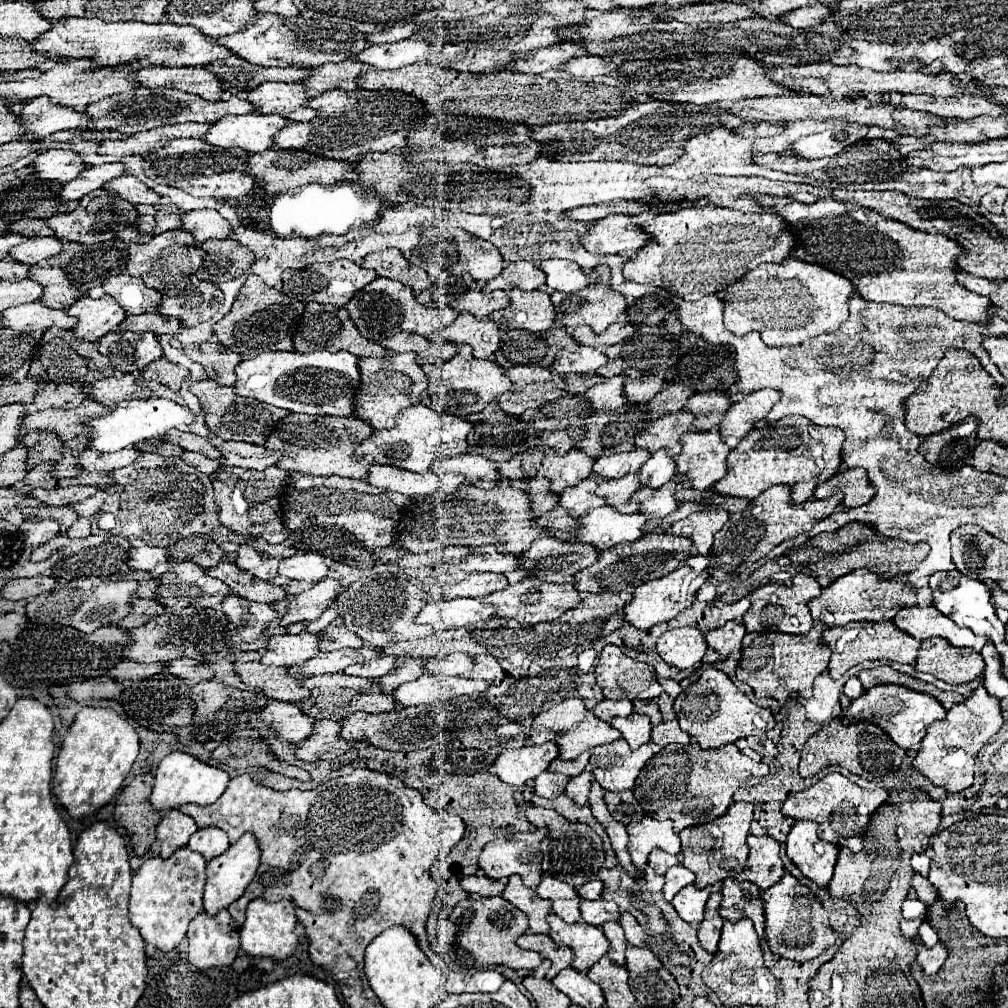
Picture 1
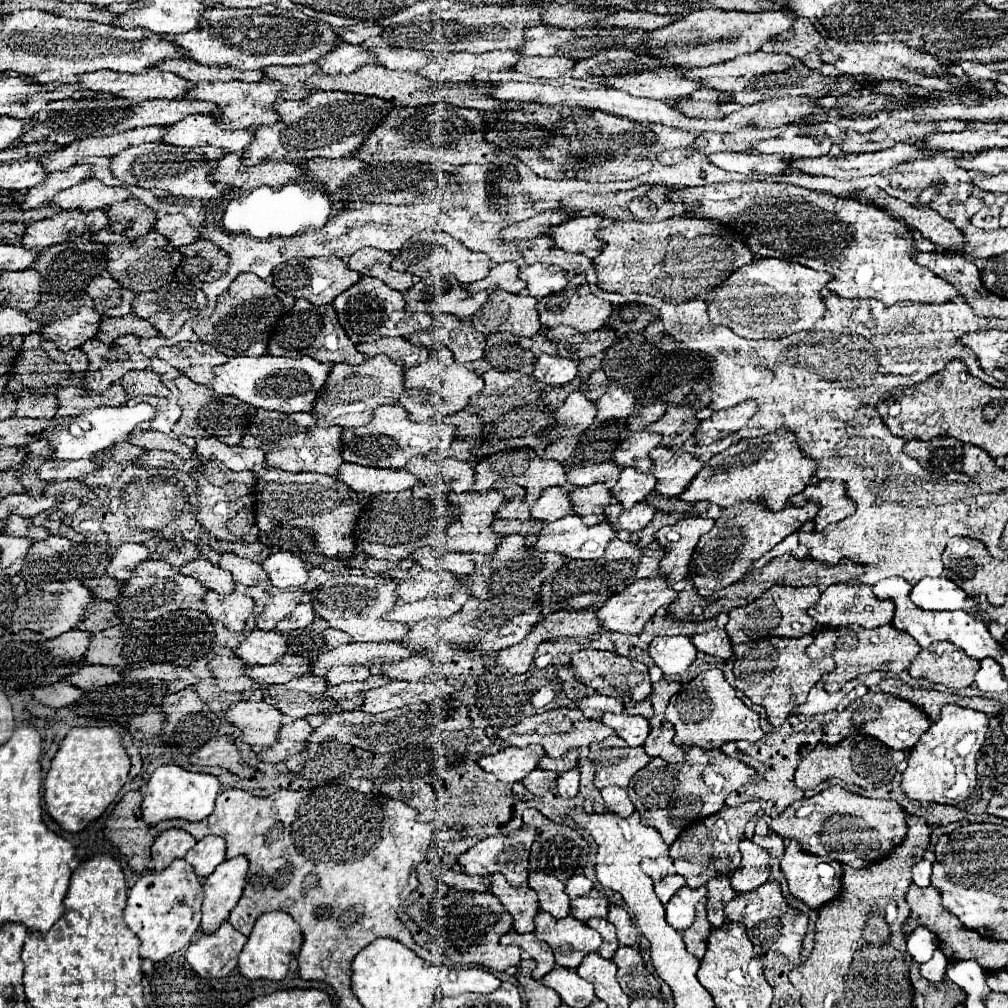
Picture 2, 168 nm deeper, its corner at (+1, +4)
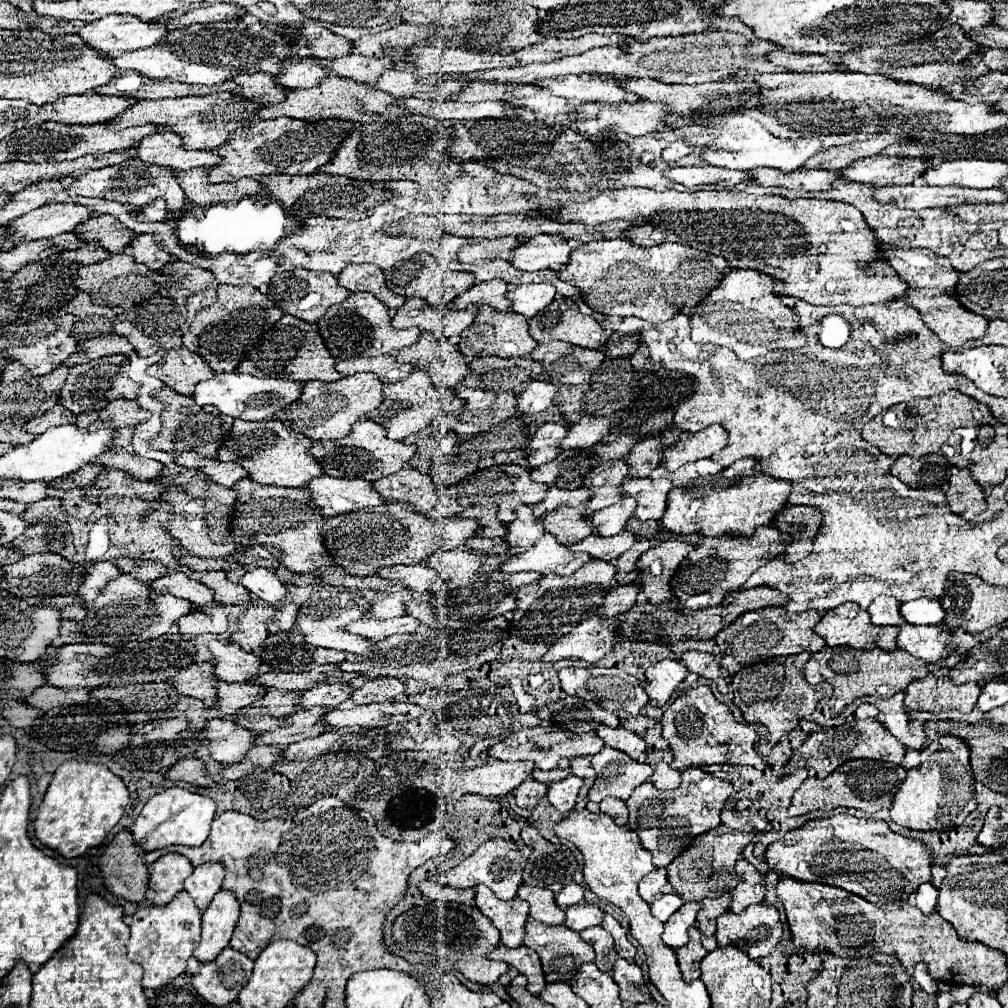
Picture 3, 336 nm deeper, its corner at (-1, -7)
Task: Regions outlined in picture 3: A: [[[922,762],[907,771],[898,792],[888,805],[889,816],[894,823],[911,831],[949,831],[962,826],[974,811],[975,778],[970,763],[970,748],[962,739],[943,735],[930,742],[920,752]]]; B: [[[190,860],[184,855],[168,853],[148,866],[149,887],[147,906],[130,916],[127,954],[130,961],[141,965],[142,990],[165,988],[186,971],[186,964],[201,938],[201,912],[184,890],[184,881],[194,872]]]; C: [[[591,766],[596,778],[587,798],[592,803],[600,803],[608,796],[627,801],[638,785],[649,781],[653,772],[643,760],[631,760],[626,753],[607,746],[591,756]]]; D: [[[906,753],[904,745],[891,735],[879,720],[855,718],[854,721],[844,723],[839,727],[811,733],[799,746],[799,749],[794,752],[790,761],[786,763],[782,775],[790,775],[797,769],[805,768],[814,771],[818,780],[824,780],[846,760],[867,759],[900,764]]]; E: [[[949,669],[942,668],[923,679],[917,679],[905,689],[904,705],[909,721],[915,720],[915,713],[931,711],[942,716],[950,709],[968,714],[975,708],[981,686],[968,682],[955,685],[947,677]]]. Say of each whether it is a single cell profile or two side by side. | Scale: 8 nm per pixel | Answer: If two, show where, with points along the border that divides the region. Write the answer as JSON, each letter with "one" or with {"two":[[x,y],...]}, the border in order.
{"A":"one","B":{"two":[[183,890],[167,904],[149,904]]},"C":"one","D":"one","E":"one"}

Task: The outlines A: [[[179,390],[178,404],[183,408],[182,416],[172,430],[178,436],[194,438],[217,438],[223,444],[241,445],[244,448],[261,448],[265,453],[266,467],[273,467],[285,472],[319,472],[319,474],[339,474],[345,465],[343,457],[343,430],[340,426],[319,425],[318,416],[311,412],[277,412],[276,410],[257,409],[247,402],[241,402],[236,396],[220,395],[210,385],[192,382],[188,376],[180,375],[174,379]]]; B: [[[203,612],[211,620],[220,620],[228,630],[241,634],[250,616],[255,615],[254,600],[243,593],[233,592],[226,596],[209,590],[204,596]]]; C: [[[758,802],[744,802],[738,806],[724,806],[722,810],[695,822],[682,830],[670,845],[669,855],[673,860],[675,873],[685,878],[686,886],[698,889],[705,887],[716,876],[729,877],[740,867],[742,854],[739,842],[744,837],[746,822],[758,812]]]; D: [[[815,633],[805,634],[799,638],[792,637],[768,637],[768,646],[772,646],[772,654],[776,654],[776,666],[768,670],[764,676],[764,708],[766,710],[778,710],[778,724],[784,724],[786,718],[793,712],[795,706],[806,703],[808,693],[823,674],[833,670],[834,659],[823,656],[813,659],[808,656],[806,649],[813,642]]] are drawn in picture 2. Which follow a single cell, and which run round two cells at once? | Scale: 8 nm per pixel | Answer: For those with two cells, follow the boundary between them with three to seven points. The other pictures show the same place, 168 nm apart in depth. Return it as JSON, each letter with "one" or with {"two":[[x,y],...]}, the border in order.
{"A":{"two":[[257,410],[254,412],[253,418],[241,436],[240,444]]},"B":"one","C":"one","D":"one"}

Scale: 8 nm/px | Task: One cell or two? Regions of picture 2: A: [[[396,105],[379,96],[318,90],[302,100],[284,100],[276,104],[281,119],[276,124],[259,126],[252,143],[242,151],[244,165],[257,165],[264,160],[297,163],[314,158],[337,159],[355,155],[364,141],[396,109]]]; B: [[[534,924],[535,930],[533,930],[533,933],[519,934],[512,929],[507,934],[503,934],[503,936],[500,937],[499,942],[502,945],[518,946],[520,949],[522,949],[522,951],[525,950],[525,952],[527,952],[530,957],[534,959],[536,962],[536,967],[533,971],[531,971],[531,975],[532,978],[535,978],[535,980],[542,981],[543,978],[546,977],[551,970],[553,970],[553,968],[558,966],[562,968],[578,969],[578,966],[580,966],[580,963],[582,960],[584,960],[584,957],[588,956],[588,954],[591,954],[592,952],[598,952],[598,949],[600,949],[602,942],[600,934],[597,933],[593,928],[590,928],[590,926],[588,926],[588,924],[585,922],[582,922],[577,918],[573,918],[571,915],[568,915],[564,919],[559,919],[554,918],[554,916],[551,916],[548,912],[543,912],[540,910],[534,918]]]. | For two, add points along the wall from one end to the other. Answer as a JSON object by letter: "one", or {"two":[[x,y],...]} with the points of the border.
{"A":"one","B":{"two":[[533,932],[549,946],[556,966]]}}

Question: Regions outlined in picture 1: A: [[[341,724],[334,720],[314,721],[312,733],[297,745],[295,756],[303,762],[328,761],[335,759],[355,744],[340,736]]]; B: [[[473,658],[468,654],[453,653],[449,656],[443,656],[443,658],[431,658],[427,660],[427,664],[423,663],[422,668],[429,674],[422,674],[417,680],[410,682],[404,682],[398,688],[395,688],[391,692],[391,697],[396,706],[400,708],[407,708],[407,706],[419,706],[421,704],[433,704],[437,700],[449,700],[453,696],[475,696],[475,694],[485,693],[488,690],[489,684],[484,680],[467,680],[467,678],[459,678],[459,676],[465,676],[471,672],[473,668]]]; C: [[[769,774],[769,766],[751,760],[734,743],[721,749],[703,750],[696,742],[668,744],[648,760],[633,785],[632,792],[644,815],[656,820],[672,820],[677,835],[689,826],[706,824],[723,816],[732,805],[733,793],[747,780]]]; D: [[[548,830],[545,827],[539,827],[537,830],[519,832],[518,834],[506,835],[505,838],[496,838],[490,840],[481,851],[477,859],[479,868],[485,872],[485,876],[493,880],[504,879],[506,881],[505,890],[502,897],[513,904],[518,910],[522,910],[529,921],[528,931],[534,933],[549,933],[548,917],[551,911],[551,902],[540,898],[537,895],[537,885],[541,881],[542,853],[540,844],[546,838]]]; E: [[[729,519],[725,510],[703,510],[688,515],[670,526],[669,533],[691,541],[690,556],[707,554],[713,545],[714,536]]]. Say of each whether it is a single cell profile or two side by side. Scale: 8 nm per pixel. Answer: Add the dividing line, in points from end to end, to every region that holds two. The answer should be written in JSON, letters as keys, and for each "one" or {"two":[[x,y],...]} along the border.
{"A":"one","B":{"two":[[429,674],[443,673],[458,676]]},"C":"one","D":{"two":[[505,880],[510,875],[515,874],[527,887],[535,889]]},"E":"one"}

